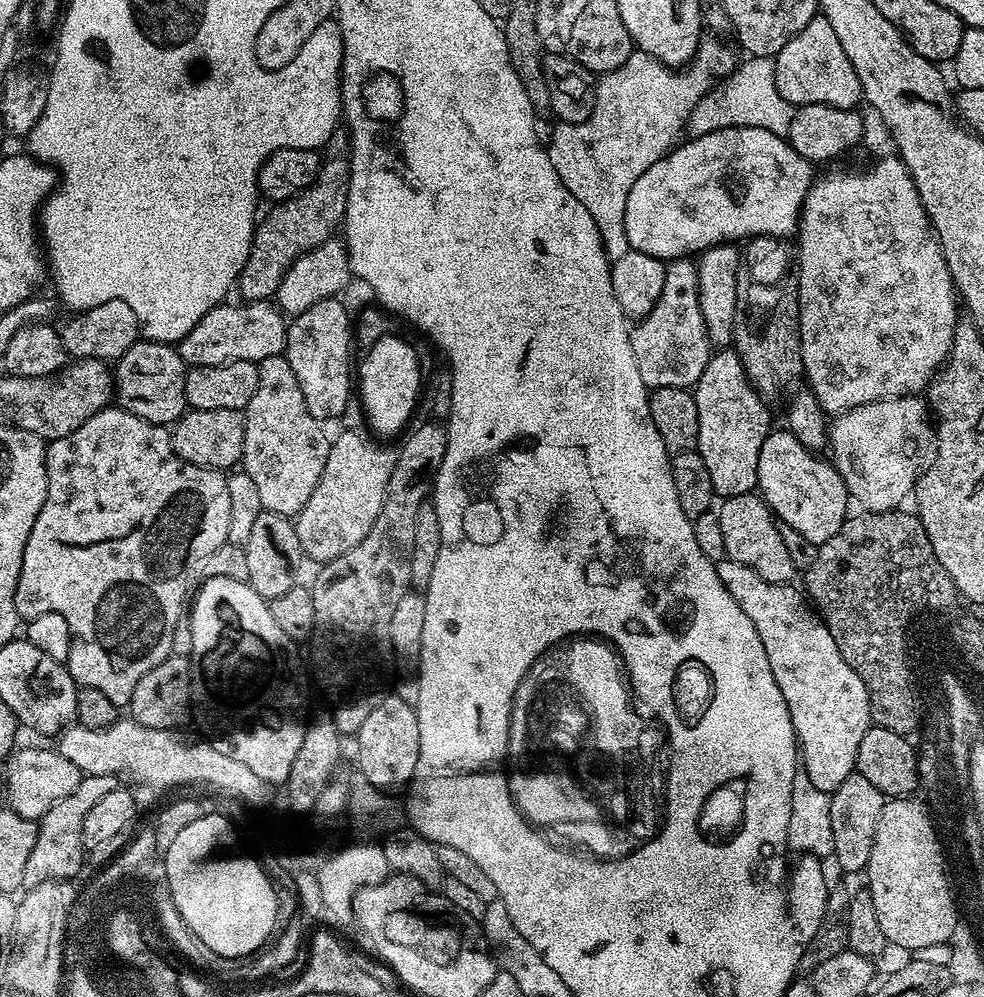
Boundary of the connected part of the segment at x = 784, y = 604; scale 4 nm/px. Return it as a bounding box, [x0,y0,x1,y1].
[715,558,871,792]

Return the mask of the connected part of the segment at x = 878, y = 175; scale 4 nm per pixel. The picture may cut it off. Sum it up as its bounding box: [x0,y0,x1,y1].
[798,154,958,414]

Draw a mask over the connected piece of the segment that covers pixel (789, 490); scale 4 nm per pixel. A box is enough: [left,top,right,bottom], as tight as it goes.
[758,430,850,545]

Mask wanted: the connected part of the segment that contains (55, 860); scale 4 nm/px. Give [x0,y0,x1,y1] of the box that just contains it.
[25,774,117,889]

